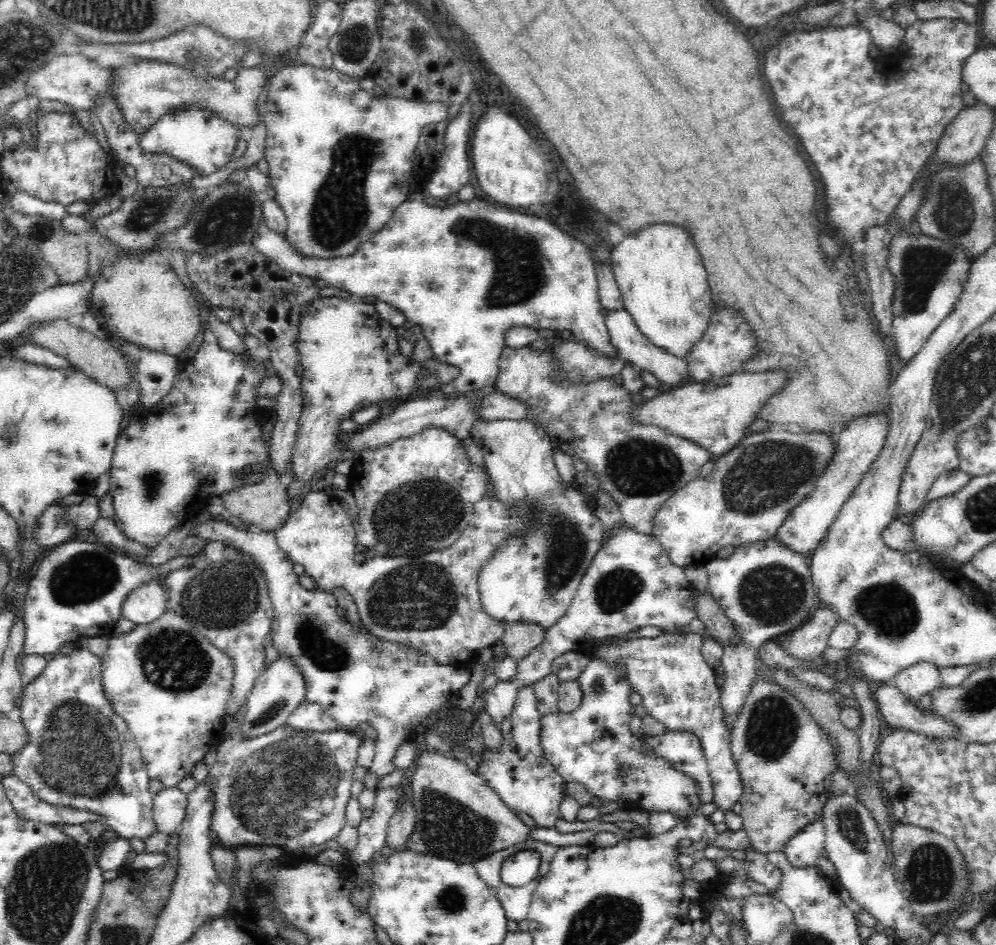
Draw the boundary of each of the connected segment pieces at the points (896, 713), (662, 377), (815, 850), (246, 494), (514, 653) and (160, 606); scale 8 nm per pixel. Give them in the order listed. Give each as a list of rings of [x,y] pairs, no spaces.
[[[891,682],[879,683],[876,685],[873,697],[876,700],[878,711],[881,718],[892,729],[901,729],[902,731],[913,731],[918,734],[928,736],[932,739],[953,739],[957,737],[957,726],[949,725],[945,718],[937,717],[932,712],[924,712],[914,701],[907,700],[904,694],[898,688],[895,688]]]
[[[626,309],[608,311],[605,315],[605,325],[609,330],[612,345],[620,352],[622,360],[631,363],[637,370],[646,370],[651,372],[660,384],[666,384],[670,388],[677,389],[688,383],[694,382],[689,376],[688,363],[685,360],[670,355],[668,352],[651,344],[640,331],[637,324]]]
[[[820,814],[818,819],[799,831],[782,852],[785,853],[789,863],[796,868],[814,867],[817,860],[822,858],[820,850],[825,847],[825,840],[826,825],[823,824],[823,817]]]
[[[272,463],[268,464],[264,471],[264,477],[254,484],[243,484],[232,492],[223,493],[220,499],[224,501],[226,515],[235,516],[242,522],[250,522],[257,531],[271,531],[281,527],[292,513],[292,505],[287,496],[287,483],[276,475]]]
[[[509,623],[501,638],[506,655],[518,661],[530,654],[545,637],[544,629],[532,623]]]
[[[150,580],[125,596],[120,618],[126,618],[137,625],[148,624],[160,618],[167,610],[166,588],[156,580]]]

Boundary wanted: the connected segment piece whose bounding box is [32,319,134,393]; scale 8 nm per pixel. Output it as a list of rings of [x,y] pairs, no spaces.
[[[55,319],[47,323],[46,326],[38,326],[32,332],[32,336],[32,342],[64,358],[72,368],[76,368],[101,385],[107,386],[115,393],[134,380],[133,375],[128,370],[128,361],[114,346],[106,340],[98,339],[96,335],[82,329],[82,327],[71,326],[64,319]]]

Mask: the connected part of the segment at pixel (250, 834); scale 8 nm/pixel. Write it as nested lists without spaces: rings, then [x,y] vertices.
[[[287,724],[272,730],[272,732],[252,738],[246,738],[242,734],[234,734],[232,738],[227,737],[218,748],[215,748],[218,757],[212,766],[208,766],[208,776],[206,781],[210,787],[213,797],[213,812],[210,816],[210,831],[218,837],[216,844],[226,848],[227,850],[235,850],[237,847],[278,847],[287,853],[304,852],[303,849],[310,847],[319,847],[332,839],[337,839],[342,828],[346,826],[347,816],[346,807],[350,800],[350,787],[353,783],[353,774],[357,766],[357,757],[359,756],[359,748],[363,744],[361,734],[345,732],[344,729],[337,729],[333,732],[312,732],[312,731],[296,731]]]

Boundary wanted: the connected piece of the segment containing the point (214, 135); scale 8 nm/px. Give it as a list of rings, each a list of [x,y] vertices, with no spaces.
[[[190,103],[188,107],[161,116],[156,124],[151,125],[139,136],[139,145],[146,152],[168,155],[186,163],[188,167],[192,167],[194,175],[208,176],[224,168],[234,158],[236,144],[244,134],[244,131],[239,130],[229,120],[202,106]]]

